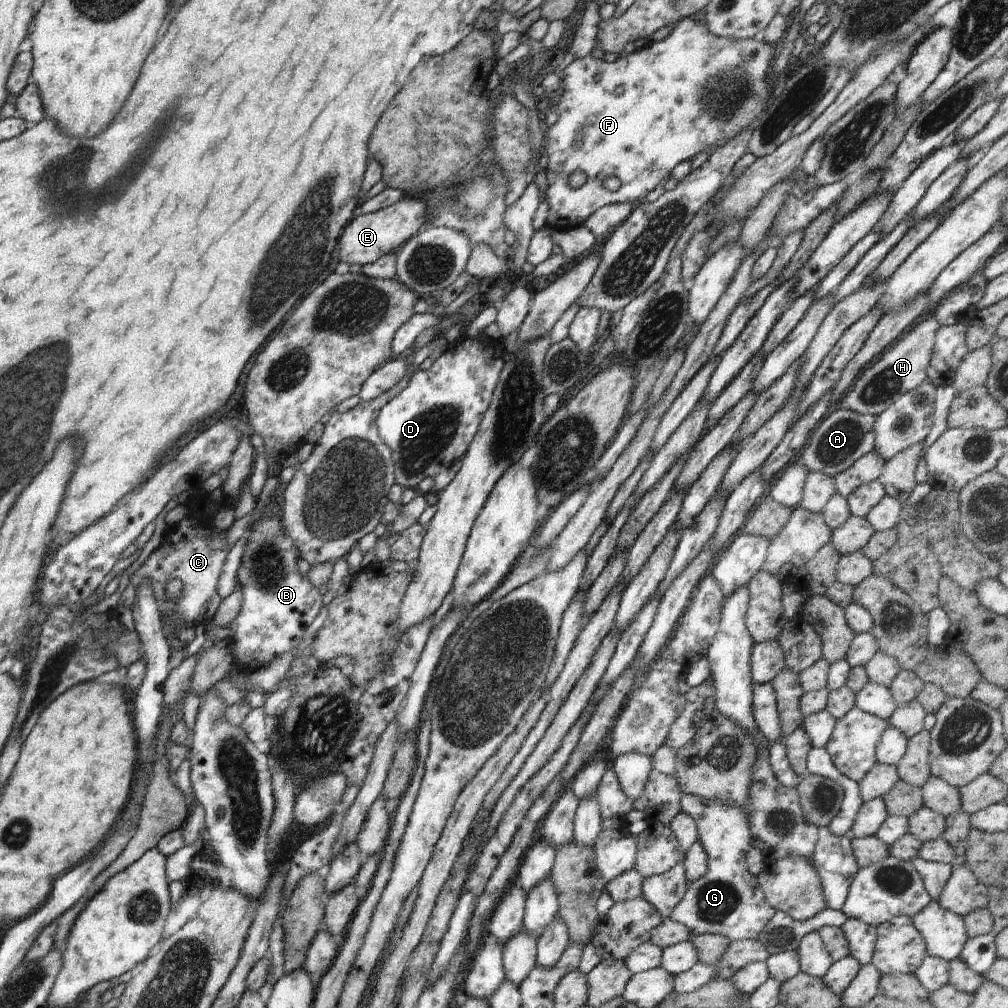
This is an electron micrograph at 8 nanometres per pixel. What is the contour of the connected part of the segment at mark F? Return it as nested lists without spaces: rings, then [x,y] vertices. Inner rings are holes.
[[[687,17],[676,22],[676,27],[672,30],[672,33],[662,42],[651,42],[641,50],[636,49],[632,54],[623,52],[614,62],[606,63],[600,59],[593,58],[591,55],[586,56],[584,59],[575,59],[565,69],[564,79],[561,80],[562,88],[565,88],[565,90],[562,90],[562,98],[560,98],[560,104],[556,108],[559,114],[558,121],[550,129],[544,129],[544,141],[541,147],[541,150],[548,149],[550,158],[546,169],[547,182],[549,184],[544,196],[550,207],[549,223],[557,226],[578,227],[583,225],[596,210],[607,205],[640,204],[650,192],[665,182],[678,164],[684,161],[692,161],[702,152],[706,152],[706,150],[716,150],[716,148],[724,145],[740,132],[747,130],[752,125],[752,122],[768,108],[769,102],[774,98],[771,93],[773,86],[769,87],[766,84],[766,80],[770,77],[778,50],[778,45],[766,43],[764,40],[760,40],[759,37],[739,40],[716,37],[708,31],[704,21],[696,22]],[[597,73],[600,76],[600,80],[595,78]],[[618,88],[622,88],[620,94],[616,92]],[[578,141],[582,142],[582,146],[575,146]],[[577,171],[584,172],[586,182],[581,188],[574,189],[568,185],[568,181],[570,176]],[[612,176],[620,180],[620,188],[616,192],[611,192],[603,186],[603,181],[606,177]]]

